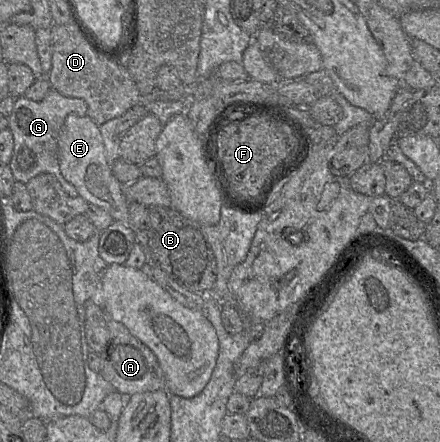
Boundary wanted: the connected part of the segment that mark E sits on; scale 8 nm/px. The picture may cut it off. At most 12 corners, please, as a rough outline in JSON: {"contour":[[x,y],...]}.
{"contour":[[68,115],[58,138],[62,176],[87,203],[131,225],[99,126]]}

